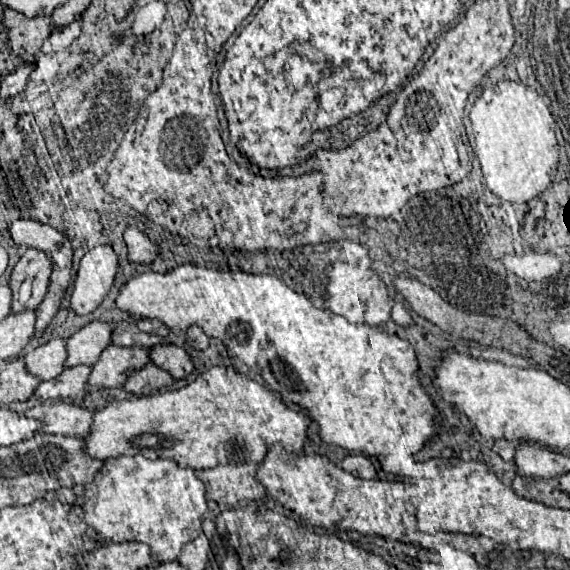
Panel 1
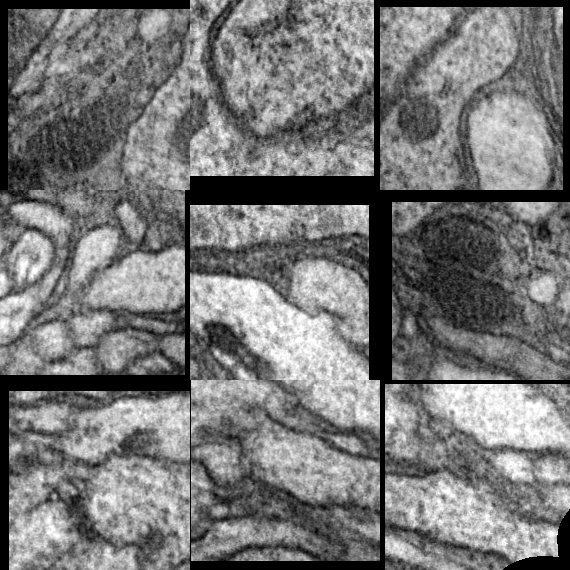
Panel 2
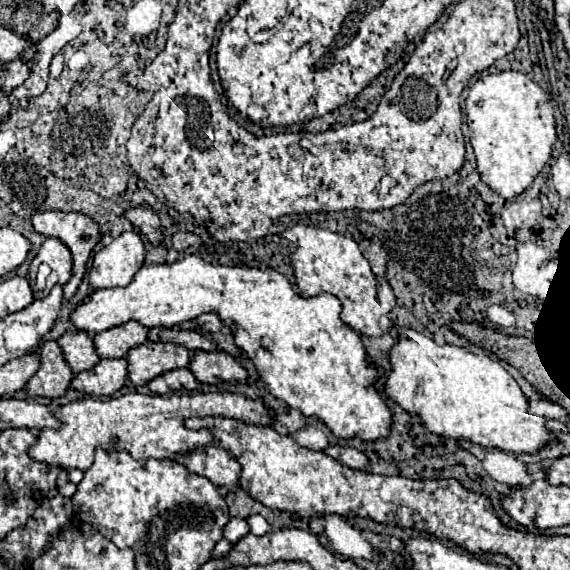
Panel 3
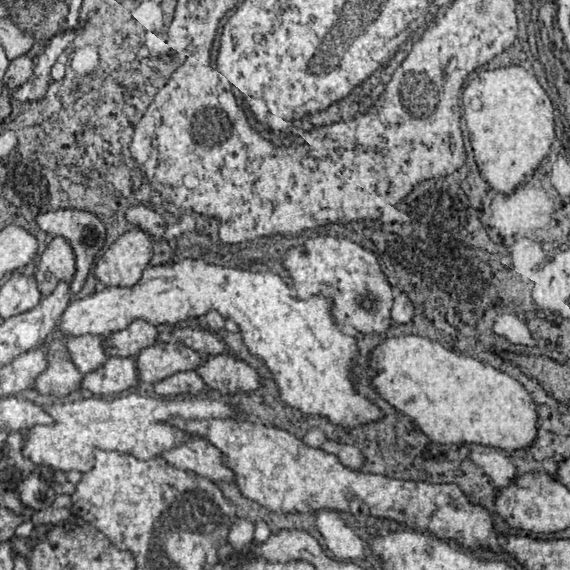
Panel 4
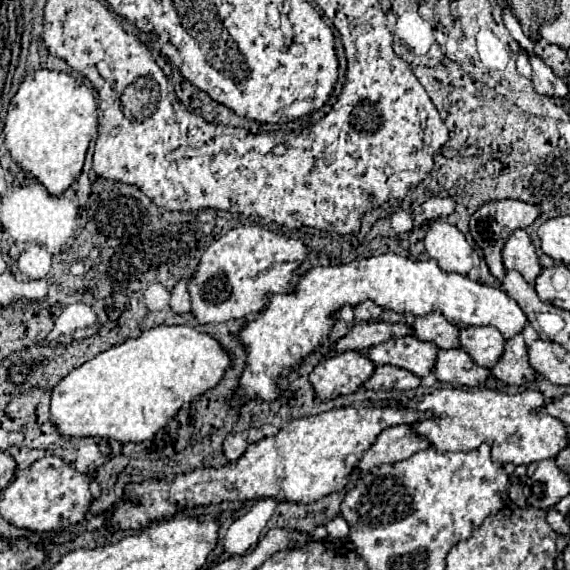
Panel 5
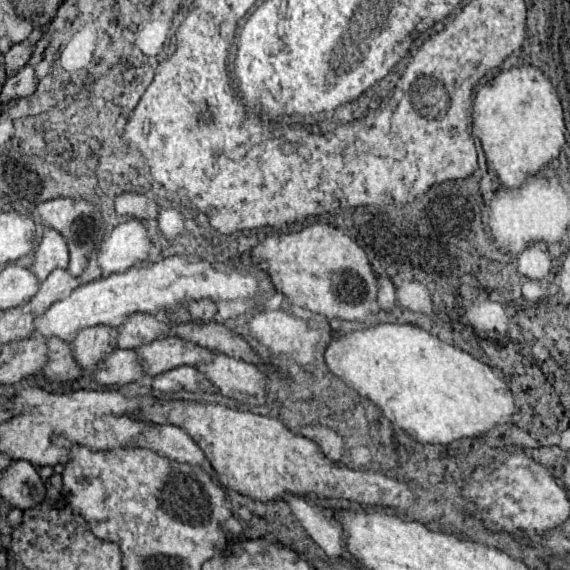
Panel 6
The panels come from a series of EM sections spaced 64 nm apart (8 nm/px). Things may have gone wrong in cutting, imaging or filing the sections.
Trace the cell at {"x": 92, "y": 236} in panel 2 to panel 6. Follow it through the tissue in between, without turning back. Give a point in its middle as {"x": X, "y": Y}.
{"x": 130, "y": 244}

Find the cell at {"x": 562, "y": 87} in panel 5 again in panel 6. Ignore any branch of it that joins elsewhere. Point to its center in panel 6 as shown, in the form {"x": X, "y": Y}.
{"x": 23, "y": 85}

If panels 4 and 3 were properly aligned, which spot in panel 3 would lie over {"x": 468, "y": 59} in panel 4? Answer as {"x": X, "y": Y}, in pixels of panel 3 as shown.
{"x": 469, "y": 59}

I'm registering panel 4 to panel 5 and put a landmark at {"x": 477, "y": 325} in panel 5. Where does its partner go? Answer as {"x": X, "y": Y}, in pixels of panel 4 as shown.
{"x": 102, "y": 332}

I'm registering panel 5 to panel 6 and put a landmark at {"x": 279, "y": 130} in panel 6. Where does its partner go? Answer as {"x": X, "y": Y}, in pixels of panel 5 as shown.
{"x": 290, "y": 130}

